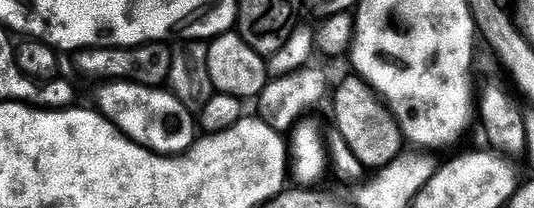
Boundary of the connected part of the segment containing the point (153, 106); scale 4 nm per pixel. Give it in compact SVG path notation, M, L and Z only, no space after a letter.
M105 81L96 90L95 109L118 127L125 138L145 146L153 154L184 156L197 140L198 122L193 111L187 110L172 95L171 89L143 86L137 82Z

